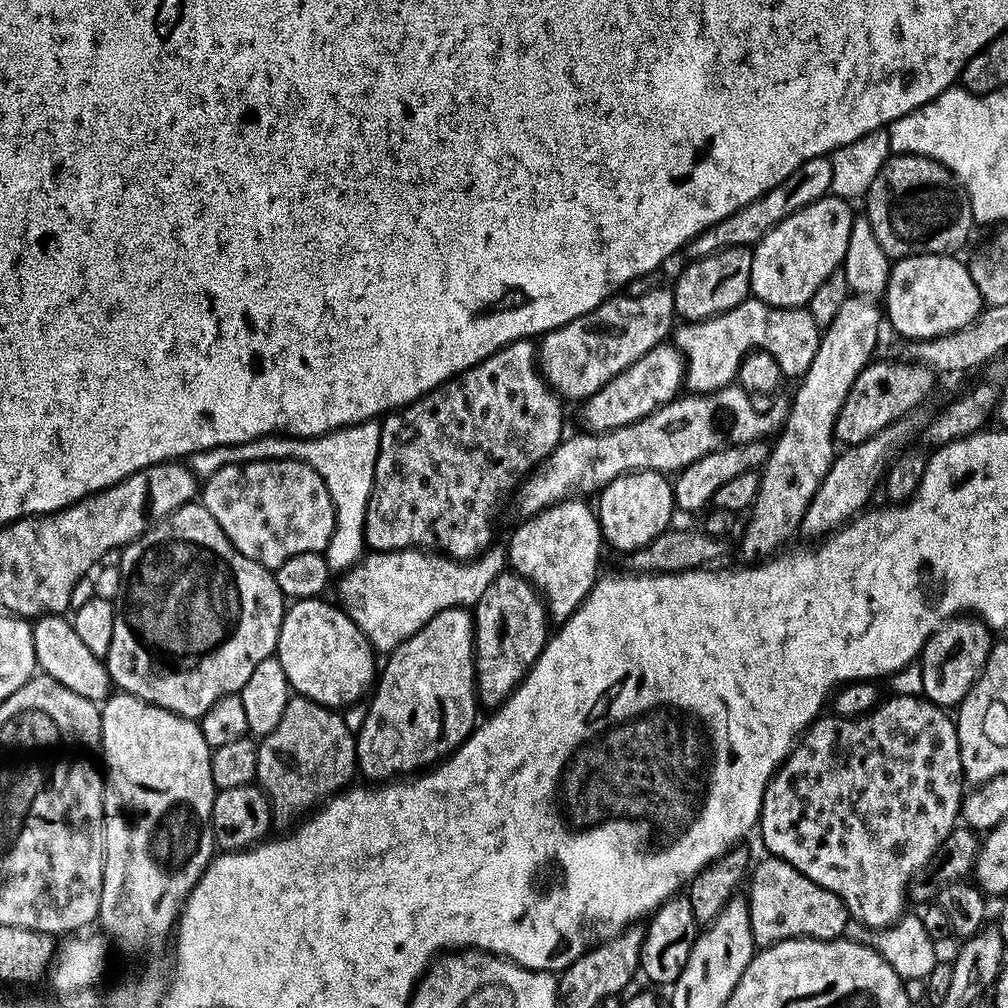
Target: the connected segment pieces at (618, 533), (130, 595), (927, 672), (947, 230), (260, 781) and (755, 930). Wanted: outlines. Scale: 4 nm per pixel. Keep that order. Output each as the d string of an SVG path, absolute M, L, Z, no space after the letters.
M633 470L623 476L612 476L599 489L598 519L603 539L608 540L621 554L647 548L649 542L662 534L673 523L674 488L669 477L662 472Z
M203 503L184 504L169 516L153 523L144 535L133 540L131 544L125 544L119 556L118 567L122 587L116 604L114 638L110 638L110 650L106 657L108 674L119 691L128 692L132 696L137 696L139 700L164 708L176 716L185 716L188 720L199 721L200 717L206 714L206 710L214 706L214 702L218 702L223 696L234 696L240 693L242 686L246 686L250 674L254 674L258 662L269 659L275 653L278 634L286 611L286 598L280 593L275 575L238 551L226 538L218 522L214 522L210 510L206 510Z
M961 614L947 620L924 643L924 649L918 657L918 667L922 674L920 691L923 699L932 704L939 704L945 710L955 709L975 686L980 671L986 666L986 658L990 654L993 643L994 636L988 625L975 615Z
M889 156L882 170L878 170L878 178L870 182L866 203L866 218L878 238L878 246L882 246L882 250L893 261L907 256L950 256L959 253L959 248L967 242L968 235L974 229L972 205L968 203L964 189L946 166L928 156Z
M293 695L282 719L257 743L258 770L255 783L268 797L277 825L292 826L325 800L343 792L358 772L356 738L337 709L327 708L305 696Z
M767 858L753 867L747 881L746 899L750 910L750 930L758 946L777 944L779 940L838 940L849 922L848 908L830 890L810 882L784 860Z

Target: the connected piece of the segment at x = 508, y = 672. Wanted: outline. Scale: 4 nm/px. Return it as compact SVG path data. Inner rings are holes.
M505 570L483 591L474 607L472 633L476 647L476 699L495 710L526 678L550 639L550 617L543 599L529 581Z

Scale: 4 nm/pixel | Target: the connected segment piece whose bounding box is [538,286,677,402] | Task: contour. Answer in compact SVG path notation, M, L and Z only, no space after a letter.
M671 287L656 288L641 296L619 295L609 296L594 310L539 337L538 367L544 379L565 401L580 402L594 395L621 370L669 339L674 328L672 320L677 319Z

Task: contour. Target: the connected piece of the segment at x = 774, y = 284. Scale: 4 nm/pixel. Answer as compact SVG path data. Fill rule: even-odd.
M829 194L769 230L752 248L751 295L772 308L805 307L828 275L844 263L854 219L852 208L841 196Z

